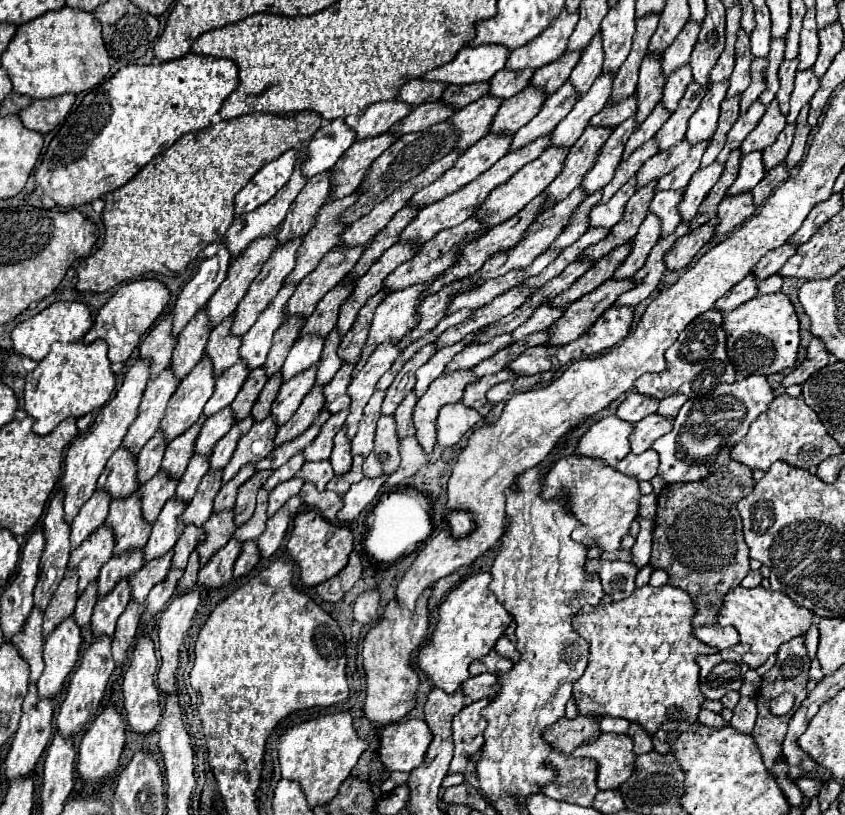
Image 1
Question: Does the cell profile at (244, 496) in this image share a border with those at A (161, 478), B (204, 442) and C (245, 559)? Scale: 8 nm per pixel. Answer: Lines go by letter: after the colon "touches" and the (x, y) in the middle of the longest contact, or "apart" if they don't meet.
A: apart
B: apart
C: apart

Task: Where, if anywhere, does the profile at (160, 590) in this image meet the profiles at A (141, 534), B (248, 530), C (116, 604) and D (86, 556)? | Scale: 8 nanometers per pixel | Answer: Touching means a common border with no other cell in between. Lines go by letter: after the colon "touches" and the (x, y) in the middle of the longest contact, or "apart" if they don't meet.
A: apart
B: apart
C: apart
D: apart

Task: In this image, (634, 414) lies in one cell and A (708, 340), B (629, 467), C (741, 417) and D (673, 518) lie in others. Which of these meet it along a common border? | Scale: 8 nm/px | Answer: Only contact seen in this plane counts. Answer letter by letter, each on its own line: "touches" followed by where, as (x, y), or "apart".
A: touches (645, 395)
B: apart
C: apart
D: apart

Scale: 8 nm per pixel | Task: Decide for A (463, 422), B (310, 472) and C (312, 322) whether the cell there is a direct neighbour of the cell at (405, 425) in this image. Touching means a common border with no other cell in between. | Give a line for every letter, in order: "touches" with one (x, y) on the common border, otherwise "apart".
A: apart
B: apart
C: apart

